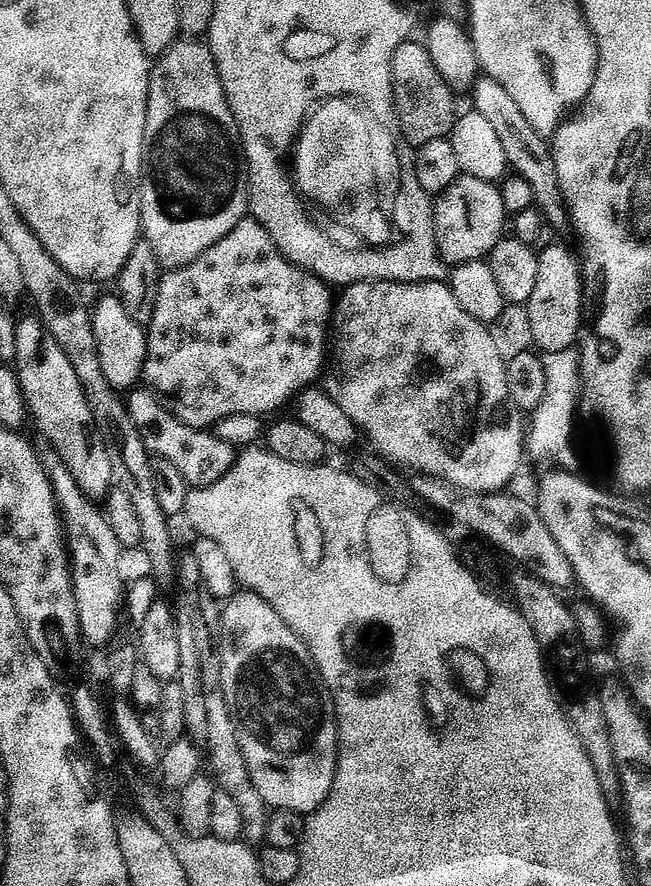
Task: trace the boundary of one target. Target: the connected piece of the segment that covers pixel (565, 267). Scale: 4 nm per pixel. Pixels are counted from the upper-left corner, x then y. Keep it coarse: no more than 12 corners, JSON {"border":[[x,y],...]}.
{"border":[[574,252],[539,253],[527,335],[544,354],[582,332],[586,285]]}

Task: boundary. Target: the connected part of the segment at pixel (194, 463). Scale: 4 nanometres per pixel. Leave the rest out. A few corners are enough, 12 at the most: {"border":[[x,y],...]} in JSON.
{"border":[[151,391],[126,407],[149,453],[189,489],[213,488],[234,463],[211,431],[185,427]]}

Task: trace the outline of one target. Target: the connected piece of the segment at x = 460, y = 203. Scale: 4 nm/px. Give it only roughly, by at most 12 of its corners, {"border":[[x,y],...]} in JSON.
{"border":[[464,176],[435,201],[449,266],[488,258],[504,239],[504,196]]}

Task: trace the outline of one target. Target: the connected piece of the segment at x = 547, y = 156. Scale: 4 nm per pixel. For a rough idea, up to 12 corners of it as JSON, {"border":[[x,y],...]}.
{"border":[[477,77],[473,111],[490,123],[529,190],[558,186],[551,149],[502,84]]}

